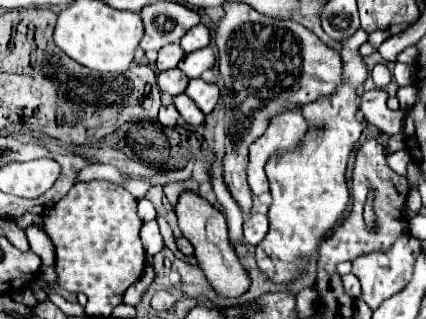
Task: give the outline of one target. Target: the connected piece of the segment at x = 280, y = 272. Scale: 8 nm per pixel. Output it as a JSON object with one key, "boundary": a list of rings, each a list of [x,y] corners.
{"boundary":[[[357,30],[351,38],[341,42],[343,82],[331,96],[323,96],[317,102],[309,102],[301,108],[307,122],[305,138],[297,150],[279,150],[265,166],[271,182],[273,204],[269,208],[269,232],[257,246],[257,266],[273,282],[291,282],[297,278],[299,268],[307,262],[307,256],[323,242],[333,226],[343,218],[349,204],[349,190],[345,180],[349,152],[359,140],[363,124],[355,118],[359,112],[359,88],[367,80],[367,64],[359,52],[369,34]]]}

